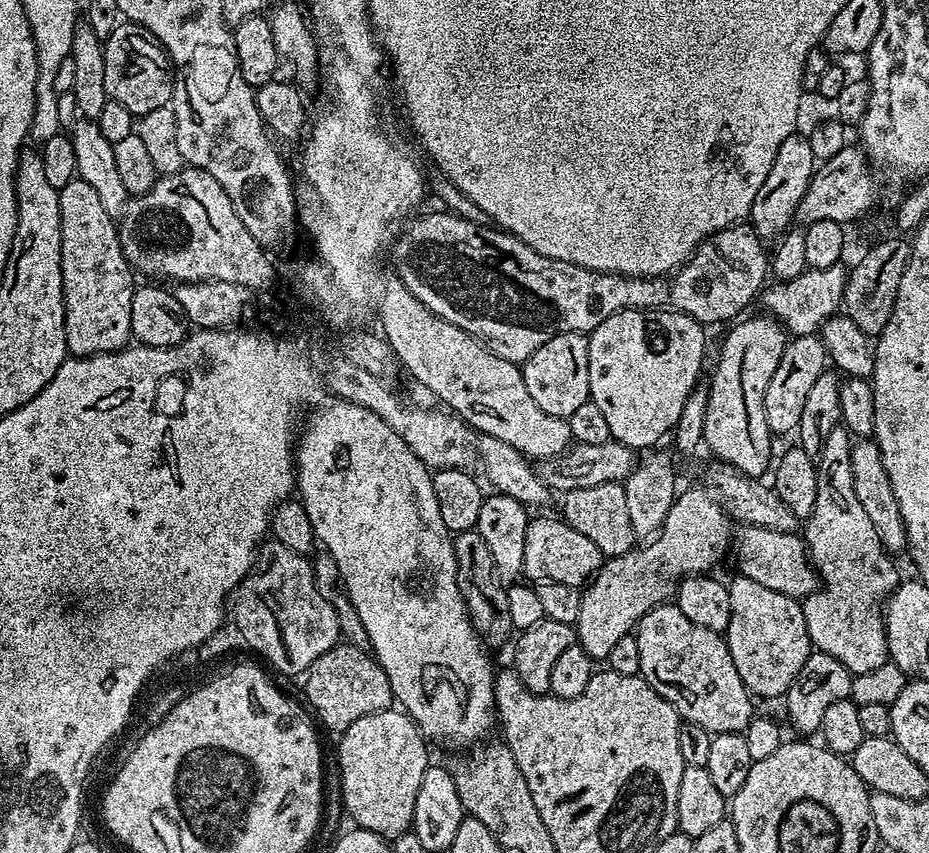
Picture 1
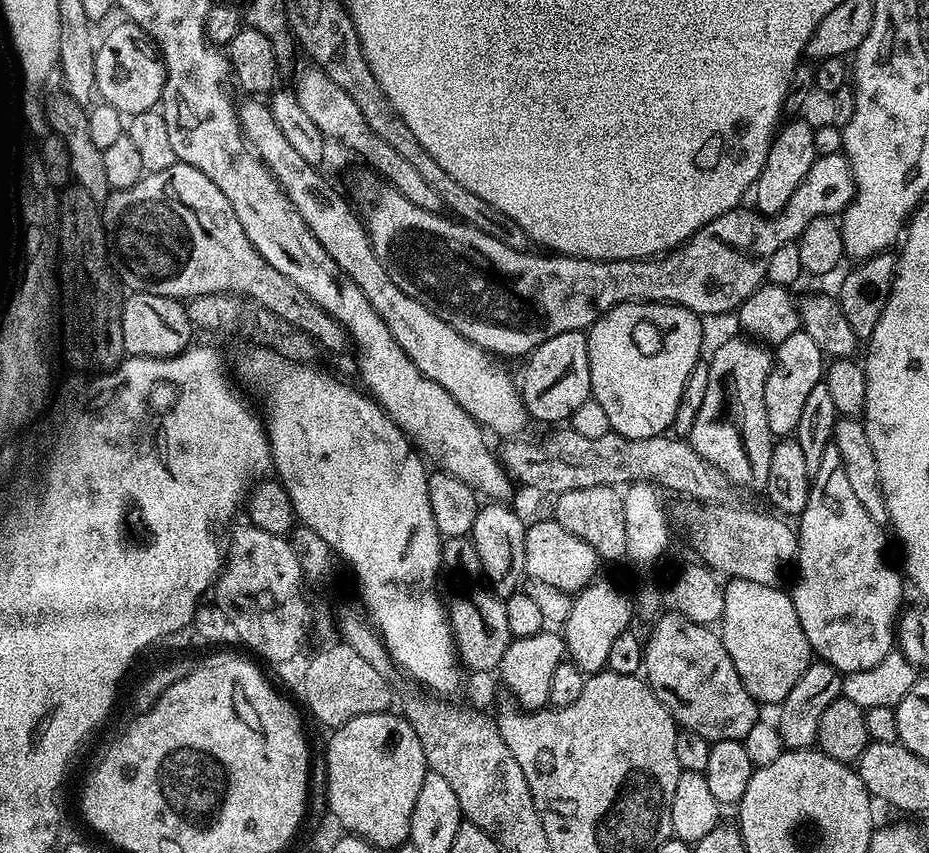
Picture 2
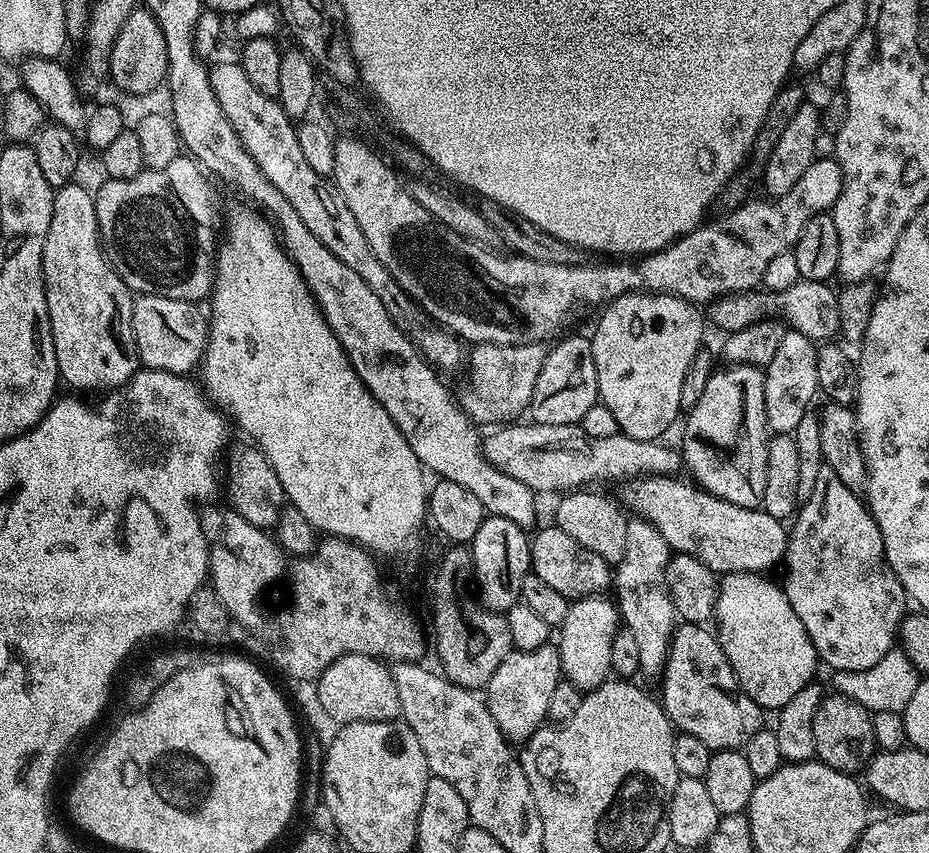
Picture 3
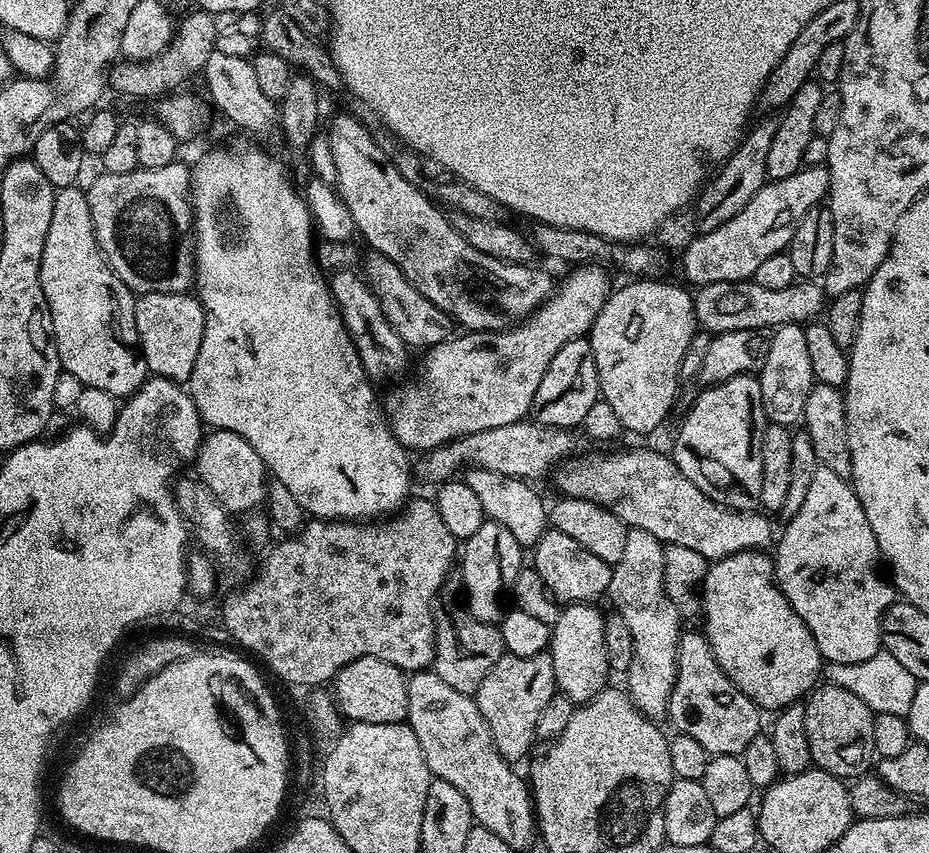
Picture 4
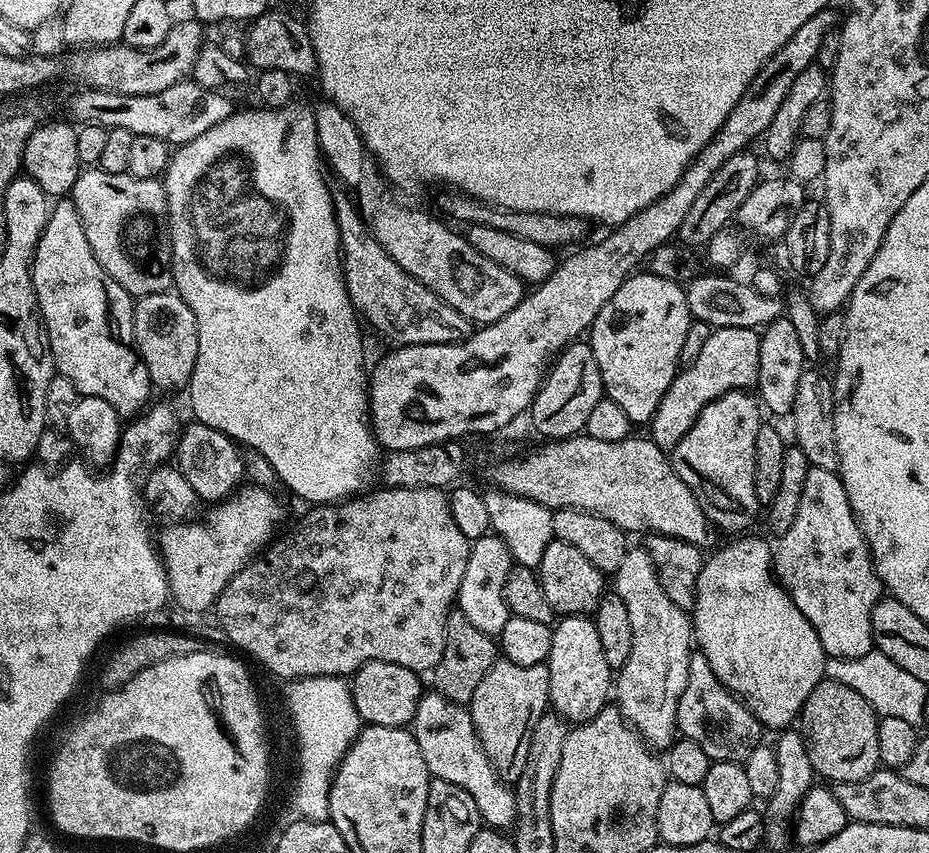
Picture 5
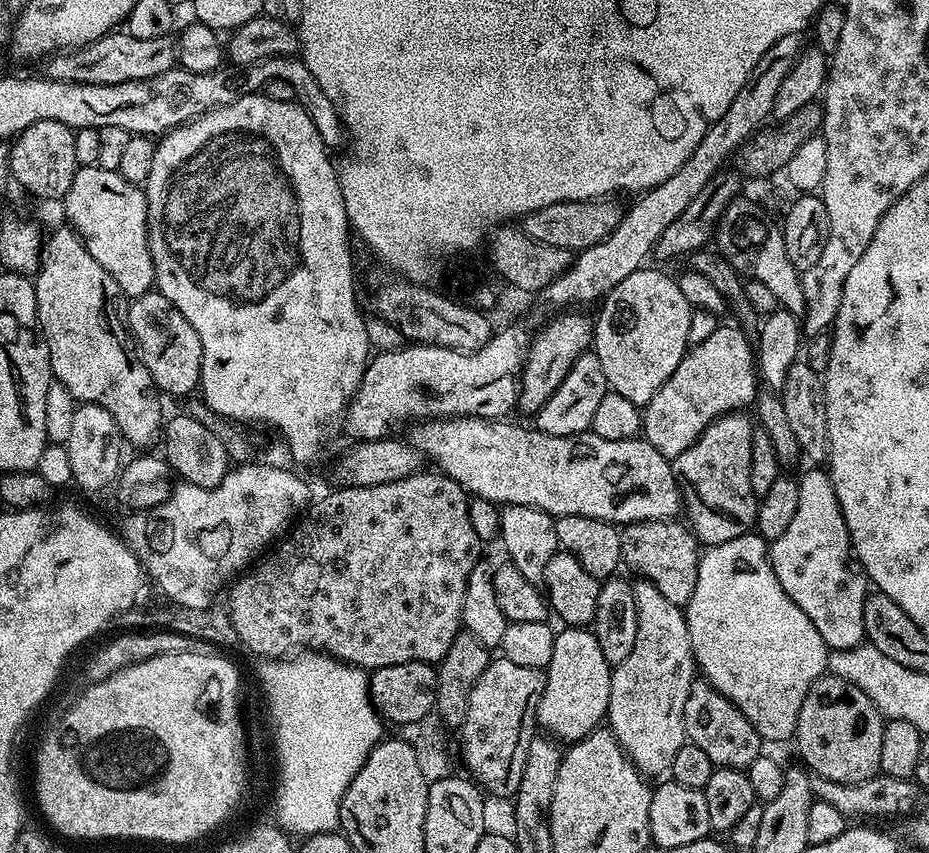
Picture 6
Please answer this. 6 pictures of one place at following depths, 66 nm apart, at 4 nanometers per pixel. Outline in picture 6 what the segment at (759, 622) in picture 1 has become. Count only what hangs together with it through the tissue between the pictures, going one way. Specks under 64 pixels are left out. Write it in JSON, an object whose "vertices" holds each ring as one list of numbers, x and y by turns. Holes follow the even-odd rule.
{"vertices":[[751,531,744,532,738,538,730,538,730,542,722,542,721,544,705,547,698,566,698,582,694,582,694,594,690,594,683,613,686,618,688,633,690,634,692,658,696,662,699,675,707,680,709,684,713,684,726,699,734,702,734,706,738,706,742,710,742,714,746,714,746,718,752,723,754,730,758,730,761,741,791,741,796,734,798,710,802,710,802,702,806,702,806,694,812,688,814,681,820,679,821,676,828,672,828,654,830,649,828,643,822,638,822,634,818,634,814,622,810,622,810,618,806,618,806,614,802,614,800,607,786,594,786,590,782,590,782,586,772,569,769,541,763,540,759,534]]}

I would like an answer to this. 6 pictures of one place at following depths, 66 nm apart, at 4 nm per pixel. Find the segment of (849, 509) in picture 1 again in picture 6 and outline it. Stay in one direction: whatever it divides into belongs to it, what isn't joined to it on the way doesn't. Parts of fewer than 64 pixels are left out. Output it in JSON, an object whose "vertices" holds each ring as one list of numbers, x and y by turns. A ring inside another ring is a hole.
{"vertices":[[820,466,799,477,798,510,786,534,771,541,772,569,786,594,814,622,829,649,841,652,865,643,863,604,870,593,870,581,858,567,852,539,832,485,832,477]]}

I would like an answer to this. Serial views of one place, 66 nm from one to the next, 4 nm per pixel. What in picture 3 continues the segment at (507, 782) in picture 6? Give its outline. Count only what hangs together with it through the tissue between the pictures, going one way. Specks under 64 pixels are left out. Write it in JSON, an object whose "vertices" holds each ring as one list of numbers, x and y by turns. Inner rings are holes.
{"vertices":[[555,643,543,644,536,650,513,650,502,658,502,666,494,670,486,686,486,703,504,737,510,742,523,742,535,734,548,720,550,694,561,678,560,649]]}

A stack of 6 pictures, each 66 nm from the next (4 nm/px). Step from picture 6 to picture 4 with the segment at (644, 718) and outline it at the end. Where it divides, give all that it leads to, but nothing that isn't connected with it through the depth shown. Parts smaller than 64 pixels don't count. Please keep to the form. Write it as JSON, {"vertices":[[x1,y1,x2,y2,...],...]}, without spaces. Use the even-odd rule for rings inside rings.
{"vertices":[[628,528,626,547,622,558,612,569,607,599,612,599,615,611,626,618,630,634,634,634,634,658,626,673,626,691,634,706,644,715,660,718,668,711,668,699,676,681,676,659,678,642,682,635,680,611,670,602,664,585,664,549,654,534,646,530]]}

